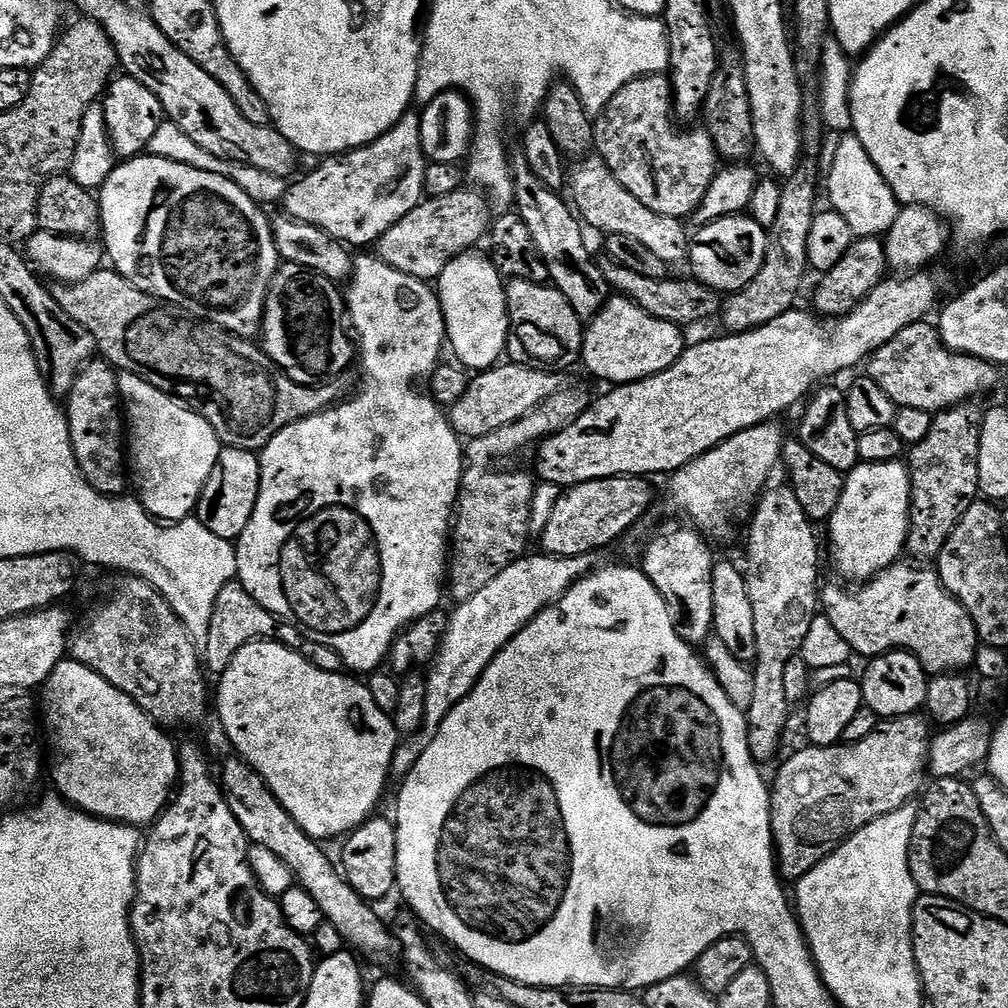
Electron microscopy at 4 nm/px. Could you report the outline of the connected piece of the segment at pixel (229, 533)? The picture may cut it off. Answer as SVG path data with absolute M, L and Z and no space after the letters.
M221 447L218 462L214 470L210 470L210 478L196 504L195 519L200 520L202 526L210 530L210 534L218 534L218 538L235 542L246 530L246 526L250 526L250 518L254 514L259 493L259 455L250 450Z

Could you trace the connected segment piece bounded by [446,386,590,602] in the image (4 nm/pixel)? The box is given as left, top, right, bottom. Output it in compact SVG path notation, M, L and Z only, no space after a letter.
M561 387L546 402L539 404L526 418L518 418L518 422L510 422L510 426L502 426L485 436L469 439L466 444L466 467L464 479L460 481L460 495L454 509L454 527L450 532L450 563L446 569L446 588L452 592L453 601L459 602L474 598L478 590L485 588L506 566L510 566L515 560L529 551L528 536L532 532L532 503L536 497L538 487L533 473L528 472L503 472L492 465L492 460L508 460L511 456L519 454L523 448L539 445L554 436L566 426L570 426L590 407L588 392L584 388Z

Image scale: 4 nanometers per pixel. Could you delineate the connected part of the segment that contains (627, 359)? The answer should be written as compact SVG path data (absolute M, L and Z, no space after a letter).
M619 294L609 295L602 310L594 319L587 321L584 330L583 367L588 367L600 380L609 380L609 385L633 384L648 380L660 372L666 372L670 365L685 350L686 341L681 325L662 322L654 314L646 314L630 298Z

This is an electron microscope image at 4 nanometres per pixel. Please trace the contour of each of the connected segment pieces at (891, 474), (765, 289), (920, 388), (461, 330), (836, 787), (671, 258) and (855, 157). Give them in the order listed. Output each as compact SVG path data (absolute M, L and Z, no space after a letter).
M900 460L877 464L861 462L847 473L842 499L838 501L838 510L834 510L832 519L826 524L828 540L832 543L832 564L836 567L837 574L841 576L839 577L841 581L867 582L901 559L908 543L908 511L911 505L912 473L907 463Z
M801 166L783 181L782 203L778 210L778 218L768 232L764 269L741 292L733 292L723 301L722 321L724 320L725 333L735 334L761 328L774 322L774 318L791 312L797 307L796 299L800 296L800 287L803 286L804 279L810 276L808 267L810 226L814 226L814 218L818 211L817 169L813 168Z
M921 322L906 326L886 346L872 353L866 361L866 375L896 403L897 408L914 406L914 410L930 413L943 412L956 404L975 401L1000 384L1001 369L982 358L951 352L940 338L935 323Z
M473 250L470 252L463 252L458 258L454 258L447 266L446 270L442 270L438 281L438 295L440 298L440 305L444 311L444 330L446 333L447 343L450 345L450 352L452 352L457 361L465 369L468 370L487 370L499 363L501 363L502 357L505 355L508 347L508 294L506 291L506 280L505 277L500 275L500 271L497 270L495 264L492 263L491 259L487 255L479 256L479 251Z
M920 714L895 716L893 720L881 719L879 723L877 723L876 730L870 733L866 738L862 738L862 742L854 742L853 744L841 742L835 744L832 748L807 746L808 748L802 749L801 752L794 753L793 756L777 770L776 781L773 779L770 784L770 795L772 798L772 843L776 853L778 871L785 881L789 880L788 882L795 882L801 880L803 876L810 874L810 870L814 870L814 866L818 866L818 862L822 862L830 854L834 854L834 850L838 850L838 846L842 846L855 832L862 830L862 826L874 822L874 818L882 818L882 814L890 814L902 806L913 803L913 801L921 795L922 789L926 784L924 772L926 776L930 741L934 735L933 729L928 729L927 723L929 724L929 721Z
M589 154L577 164L580 165L570 172L570 188L572 184L574 196L572 202L589 229L592 227L607 237L619 234L637 239L670 266L683 265L687 261L690 232L684 229L685 221L681 217L658 214L643 205L630 190L622 186L622 182L618 182L618 178L614 178L610 166L606 166L599 154Z
M853 132L841 135L838 151L834 162L828 169L828 196L833 211L846 219L850 225L853 237L883 237L894 224L901 210L901 203L889 184L881 176L881 172L874 162L870 161L870 154L862 146L862 142Z

